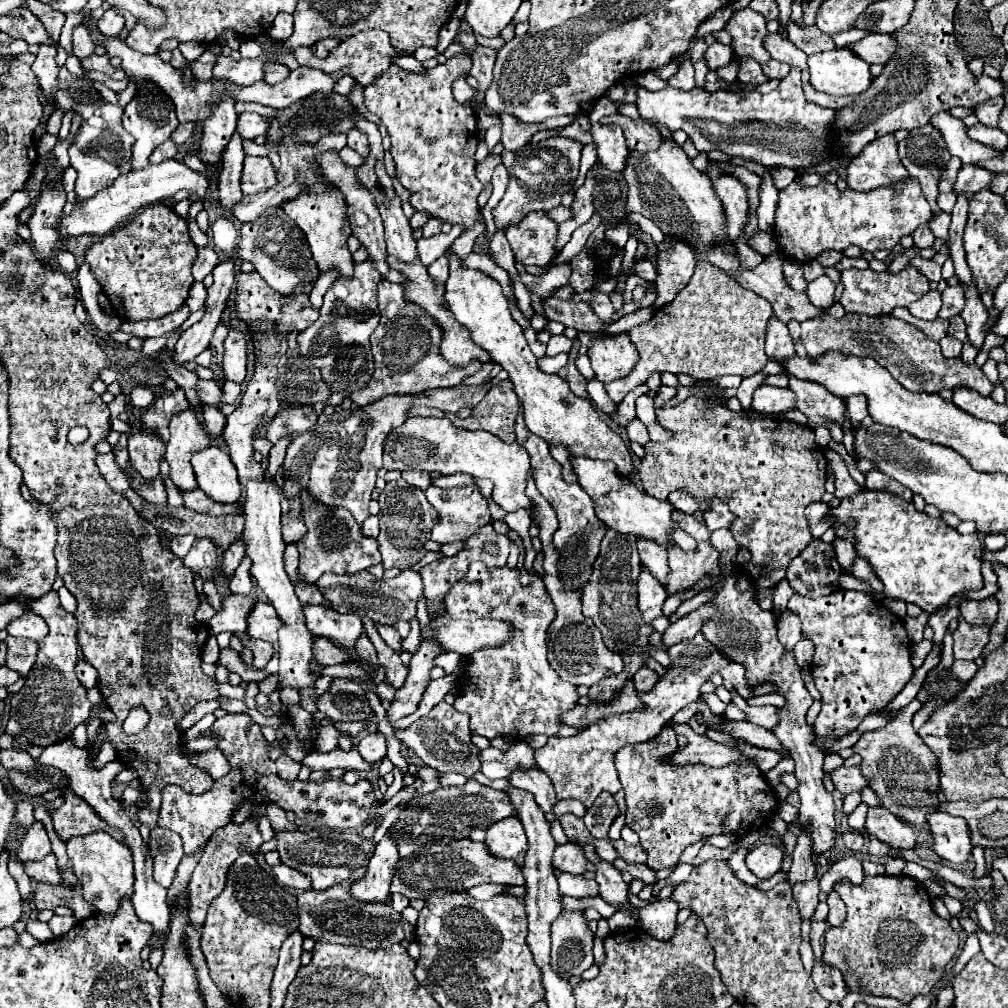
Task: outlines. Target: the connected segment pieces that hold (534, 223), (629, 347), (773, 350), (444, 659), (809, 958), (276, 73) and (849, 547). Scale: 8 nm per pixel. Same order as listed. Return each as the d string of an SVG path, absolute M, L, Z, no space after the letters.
M529 212L521 222L511 224L505 234L517 260L525 266L547 266L551 262L557 242L557 224L547 212Z
M627 332L591 342L587 354L591 358L597 380L601 380L603 384L627 376L639 362L637 348L631 344Z
M771 318L771 324L767 326L767 338L765 338L765 354L769 360L781 362L795 356L795 346L789 336L789 330L785 324Z
M443 652L441 656L437 656L435 664L441 666L441 668L445 668L447 674L453 674L455 668L457 668L457 664L459 664L459 660L461 660L461 656L457 652Z
M803 942L801 948L799 948L799 954L801 954L801 962L803 962L807 974L811 974L811 972L813 972L813 964L815 964L815 958L813 958L813 950L811 950L811 946L809 946L807 942Z
M269 64L267 66L267 78L271 84L277 84L277 82L283 82L287 76L289 76L289 68L285 64Z
M835 538L835 556L839 556L839 564L845 572L851 570L851 566L855 564L855 558L857 558L857 550L851 542L847 540L839 540Z

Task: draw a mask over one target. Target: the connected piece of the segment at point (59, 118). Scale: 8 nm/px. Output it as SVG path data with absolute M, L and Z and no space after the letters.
M53 110L53 114L49 116L49 122L47 122L47 132L49 134L57 134L59 132L61 122L63 122L63 116L65 116L63 110Z

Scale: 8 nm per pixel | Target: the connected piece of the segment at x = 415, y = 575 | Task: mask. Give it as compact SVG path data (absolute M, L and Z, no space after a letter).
M403 570L399 576L393 580L375 580L367 572L359 574L323 574L315 582L323 594L327 594L327 600L331 600L331 608L343 614L359 614L361 618L373 618L377 624L383 626L393 626L399 620L411 622L417 612L417 602L423 596L423 578L419 572L413 570Z

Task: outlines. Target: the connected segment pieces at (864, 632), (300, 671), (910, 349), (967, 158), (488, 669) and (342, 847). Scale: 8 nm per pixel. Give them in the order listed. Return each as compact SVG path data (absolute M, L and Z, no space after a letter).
M853 590L821 598L793 594L787 608L799 616L803 638L815 644L811 674L821 692L821 712L815 718L817 736L845 736L853 732L869 712L887 706L913 678L911 640L901 618L871 596Z
M251 482L245 486L245 554L253 560L251 576L257 580L259 588L265 592L269 602L275 606L279 620L283 626L279 628L279 690L283 688L313 688L317 682L317 674L311 670L311 640L313 634L305 626L303 606L295 594L295 588L285 572L283 552L285 542L281 536L281 506L279 492L275 482Z
M847 314L837 320L833 316L821 316L819 320L805 320L801 324L801 342L807 348L807 354L817 358L827 352L843 352L863 358L873 358L883 368L895 376L911 392L939 392L941 388L965 386L981 392L983 396L991 394L993 384L987 380L983 370L975 364L963 364L961 358L947 360L941 354L937 342L929 340L917 326L891 316L867 316L867 314Z
M939 112L931 118L931 126L939 130L947 142L947 150L951 156L957 156L963 164L979 164L991 158L999 158L1003 152L995 148L987 148L985 144L979 144L971 140L965 134L963 120L951 116L949 112Z
M483 562L471 564L467 576L447 594L447 614L452 619L475 621L479 618L499 618L515 628L515 636L499 648L481 648L471 654L469 672L459 680L461 694L455 708L469 716L469 728L475 736L489 740L509 736L513 740L545 734L557 736L563 726L559 716L579 704L579 694L573 684L567 684L547 662L545 630L555 616L555 606L541 578L533 578L529 586L519 582L519 570L499 568L487 572Z
M315 828L311 832L279 832L279 856L283 864L311 876L315 890L325 890L335 884L347 882L351 872L361 868L369 856L375 852L375 840L363 838L359 832L349 830L329 830L329 828Z

